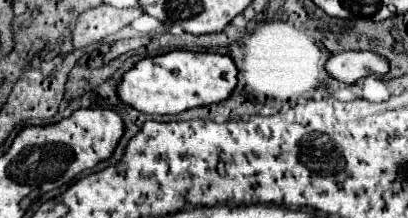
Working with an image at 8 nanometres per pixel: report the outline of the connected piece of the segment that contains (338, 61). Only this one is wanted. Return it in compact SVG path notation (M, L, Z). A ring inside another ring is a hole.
M346 50L328 58L326 72L334 80L352 86L366 76L378 76L378 78L386 76L390 72L390 62L388 58L370 50L358 50L358 52Z

